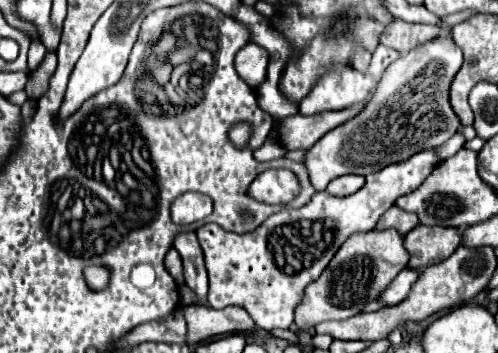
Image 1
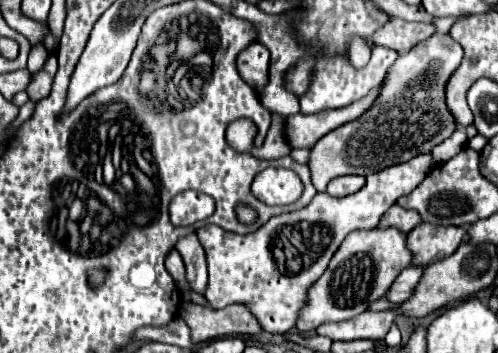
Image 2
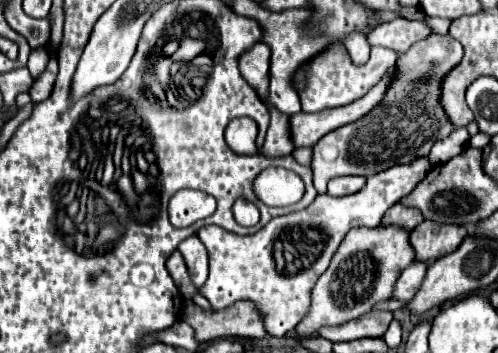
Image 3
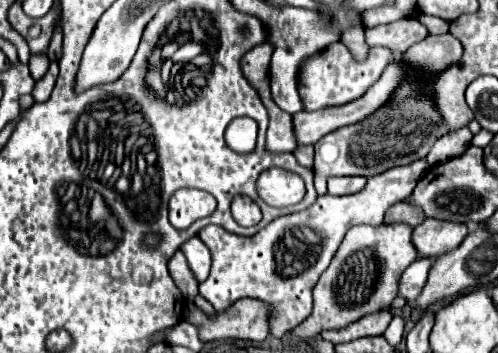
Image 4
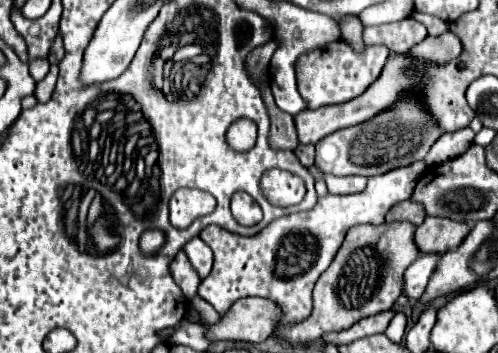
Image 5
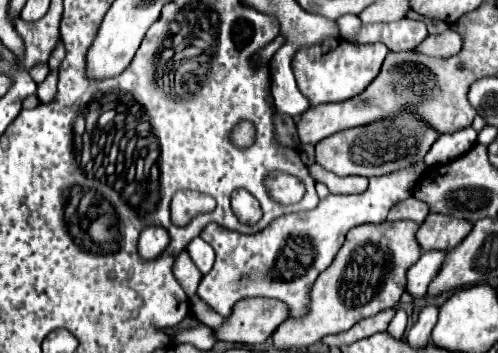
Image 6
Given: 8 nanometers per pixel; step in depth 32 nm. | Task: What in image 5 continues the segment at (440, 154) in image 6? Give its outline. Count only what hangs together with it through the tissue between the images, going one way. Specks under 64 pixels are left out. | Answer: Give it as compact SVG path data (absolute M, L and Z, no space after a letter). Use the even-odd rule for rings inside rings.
M462 128L462 130L456 130L456 132L446 132L442 134L434 146L430 148L430 152L426 154L426 164L428 166L434 166L434 164L442 164L442 162L448 162L456 156L462 156L468 146L472 144L474 140L474 132L470 128Z

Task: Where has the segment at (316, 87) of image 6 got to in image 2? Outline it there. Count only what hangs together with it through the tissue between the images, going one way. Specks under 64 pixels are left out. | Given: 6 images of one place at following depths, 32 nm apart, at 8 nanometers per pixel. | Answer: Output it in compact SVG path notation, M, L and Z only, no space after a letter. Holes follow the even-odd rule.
M376 46L372 50L370 64L362 70L354 68L346 58L320 60L318 66L316 66L314 80L312 80L306 96L300 98L300 112L302 114L314 114L314 112L328 110L328 108L344 108L344 106L365 97L378 84L378 66L392 66L396 58L398 58L396 50Z

